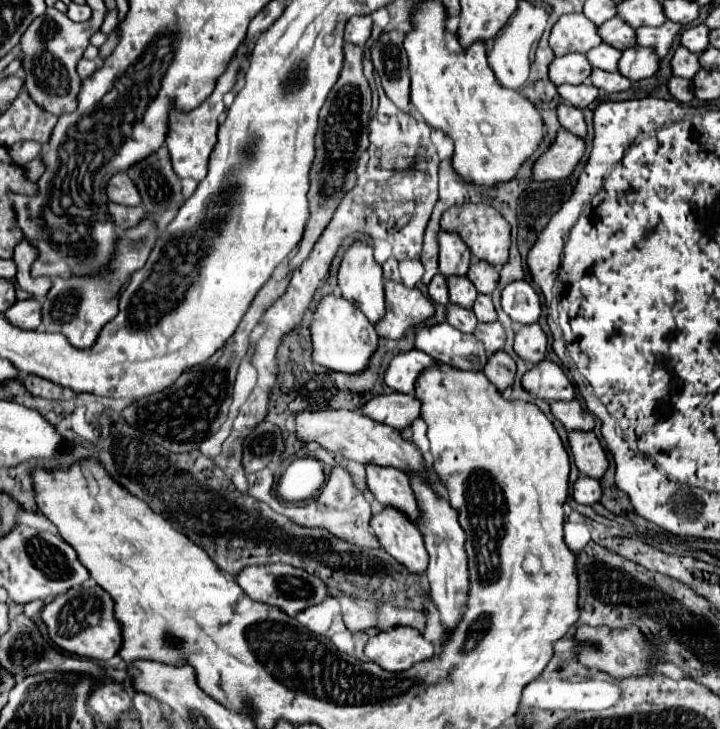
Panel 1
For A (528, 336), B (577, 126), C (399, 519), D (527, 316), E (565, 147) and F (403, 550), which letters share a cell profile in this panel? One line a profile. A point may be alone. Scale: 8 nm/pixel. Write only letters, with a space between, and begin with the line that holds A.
A
B
C F
D
E

